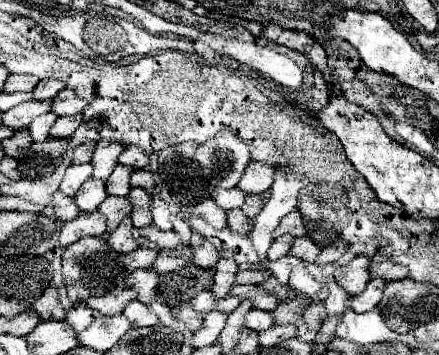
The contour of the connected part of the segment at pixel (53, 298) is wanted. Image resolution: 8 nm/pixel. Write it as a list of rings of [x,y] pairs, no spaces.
[[[47,288],[31,308],[39,314],[41,320],[65,320],[65,314],[67,314],[59,304],[57,288]]]

